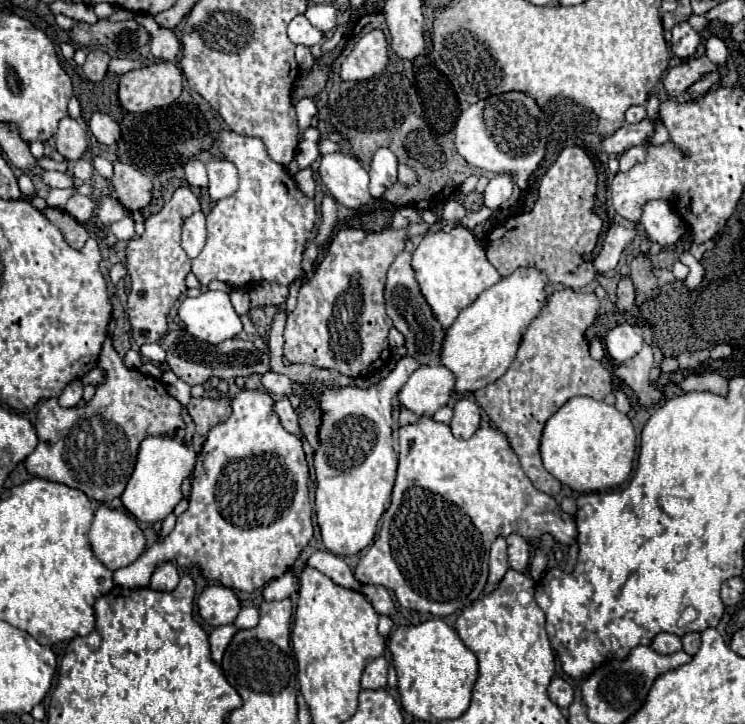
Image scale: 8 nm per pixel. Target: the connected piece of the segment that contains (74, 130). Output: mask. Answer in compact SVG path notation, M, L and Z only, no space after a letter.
M62 118L60 120L60 126L58 126L54 140L56 140L56 150L66 160L78 160L88 146L86 130L74 118Z

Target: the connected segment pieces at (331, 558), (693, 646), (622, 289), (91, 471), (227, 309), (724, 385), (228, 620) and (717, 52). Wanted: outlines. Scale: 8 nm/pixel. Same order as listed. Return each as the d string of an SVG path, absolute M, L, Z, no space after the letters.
M314 552L304 564L302 568L316 568L316 570L322 570L322 574L326 574L334 584L342 586L342 588L350 588L350 590L362 590L362 584L358 584L348 568L348 564L336 556L336 554L330 554L330 552Z
M692 632L692 634L686 634L682 636L682 644L684 644L684 652L694 656L700 648L700 634L698 632Z
M622 278L616 292L618 292L618 310L620 310L620 312L628 310L628 308L634 304L634 298L636 298L632 280L630 280L630 278Z
M110 336L102 344L97 365L104 369L104 380L96 387L96 396L90 402L62 408L58 398L48 398L38 406L34 426L40 442L24 466L30 476L66 484L96 502L112 502L126 488L140 440L186 428L186 424L180 402L168 394L160 380L126 368Z
M204 290L198 298L186 298L178 316L192 336L208 344L220 344L242 332L242 320L226 292Z
M708 372L708 374L702 374L702 376L688 376L686 380L680 382L680 386L690 392L690 390L710 390L714 394L722 394L726 396L728 394L728 380L716 372Z
M222 584L208 586L198 598L198 612L210 626L234 624L240 608L242 606L236 594Z
M710 36L708 40L706 40L706 56L718 66L718 68L724 68L724 66L728 66L728 48L726 48L726 44L724 44L724 40L722 38L718 38L718 36Z

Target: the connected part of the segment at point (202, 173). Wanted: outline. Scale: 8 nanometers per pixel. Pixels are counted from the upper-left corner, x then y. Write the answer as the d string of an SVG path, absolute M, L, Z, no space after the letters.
M198 158L190 160L190 162L184 166L184 170L186 170L186 180L188 180L190 186L194 186L194 188L206 188L206 186L208 186L206 166L204 166Z

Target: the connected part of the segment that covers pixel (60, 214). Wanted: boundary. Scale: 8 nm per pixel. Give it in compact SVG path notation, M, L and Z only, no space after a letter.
M44 208L42 210L42 214L54 224L54 226L58 226L58 230L64 234L64 240L68 242L68 246L70 248L74 248L74 250L82 250L84 248L84 244L86 244L86 240L90 238L90 234L86 232L86 228L80 224L80 222L76 222L76 220L72 220L72 216L68 216L64 210L60 210L60 208Z

